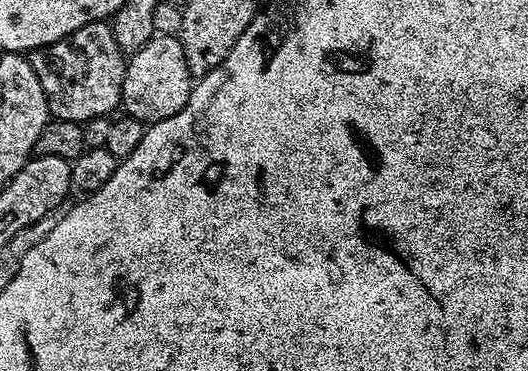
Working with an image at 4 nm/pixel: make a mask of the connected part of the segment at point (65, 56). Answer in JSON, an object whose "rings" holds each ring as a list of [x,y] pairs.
{"rings":[[[91,22],[59,42],[28,53],[27,59],[43,86],[50,113],[56,119],[84,122],[118,111],[127,56],[119,50],[119,42],[115,42],[112,23]]]}

